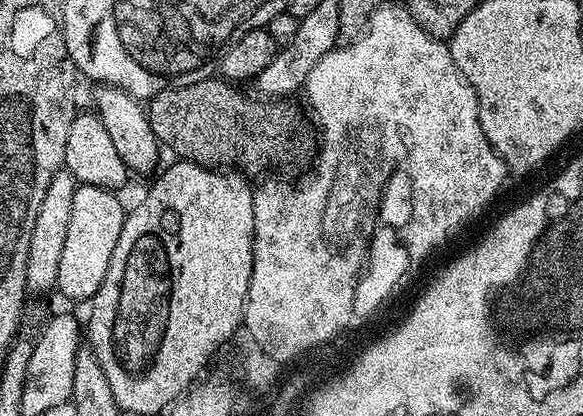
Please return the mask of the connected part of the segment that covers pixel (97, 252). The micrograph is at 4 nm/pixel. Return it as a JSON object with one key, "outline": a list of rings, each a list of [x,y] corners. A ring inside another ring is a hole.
{"outline":[[[78,185],[71,199],[71,220],[67,223],[67,240],[63,242],[63,255],[59,255],[56,292],[61,292],[69,301],[92,302],[107,275],[107,267],[111,267],[111,255],[115,255],[115,243],[119,243],[126,212],[126,206],[116,192],[93,188],[90,185]]]}

